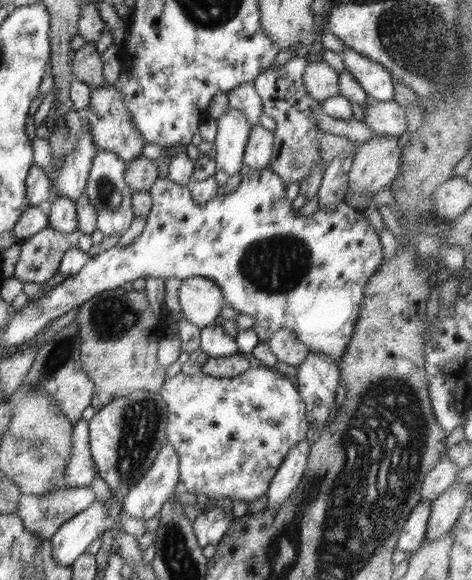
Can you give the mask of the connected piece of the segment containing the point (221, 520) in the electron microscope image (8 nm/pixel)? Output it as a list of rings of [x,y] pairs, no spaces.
[[[213,506],[203,511],[192,523],[193,532],[198,544],[202,546],[216,545],[227,533],[234,516],[227,513],[223,506]]]

